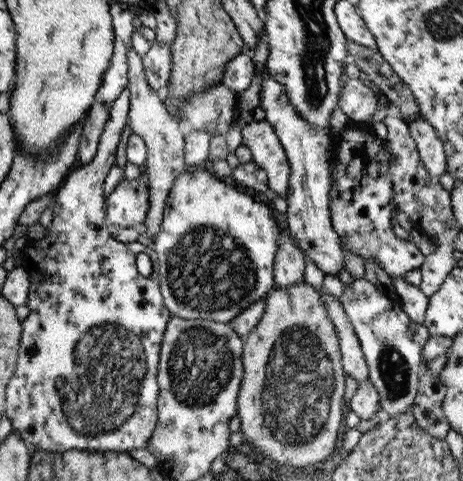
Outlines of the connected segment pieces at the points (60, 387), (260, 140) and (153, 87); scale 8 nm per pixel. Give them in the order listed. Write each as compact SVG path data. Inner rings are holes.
M126 88L120 92L117 98L114 98L110 104L109 119L103 126L103 132L100 135L96 154L91 159L91 162L81 165L71 171L64 177L61 184L55 189L52 204L51 228L46 230L42 239L37 239L29 242L22 250L20 266L25 268L27 279L29 279L29 286L27 290L27 300L25 305L29 308L29 314L20 321L21 336L16 355L16 367L8 380L7 386L4 390L5 406L4 414L11 423L11 428L19 432L22 440L30 440L34 446L34 450L41 449L45 451L62 453L71 449L82 451L119 451L125 452L127 450L135 450L135 448L147 448L147 440L155 428L156 421L156 402L158 396L158 386L155 380L155 373L157 373L158 355L160 352L161 339L167 321L170 319L167 307L163 306L163 299L160 293L158 276L156 272L156 256L155 251L150 246L144 246L137 241L133 243L123 243L113 240L108 230L108 224L104 219L104 212L101 210L103 204L102 190L103 180L109 168L114 163L114 156L119 144L121 131L127 121L127 114L130 106L130 89ZM139 252L145 252L152 264L152 271L147 277L139 275L135 269L135 258ZM34 349L33 356L27 356L27 351Z
M263 119L250 121L241 128L241 139L241 145L250 151L252 161L266 174L267 192L285 197L289 190L289 162L271 125Z
M149 42L149 49L141 58L147 87L155 94L161 94L167 86L171 70L170 44Z

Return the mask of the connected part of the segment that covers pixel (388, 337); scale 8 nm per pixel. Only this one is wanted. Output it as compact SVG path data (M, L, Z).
M354 278L351 282L343 284L343 289L338 298L347 316L347 320L352 326L355 336L358 338L360 349L368 370L368 380L375 386L378 392L378 405L391 416L407 412L413 402L418 385L418 376L421 373L423 342L429 336L427 329L422 323L413 322L400 307L400 302L394 295L379 294L371 282L365 278Z

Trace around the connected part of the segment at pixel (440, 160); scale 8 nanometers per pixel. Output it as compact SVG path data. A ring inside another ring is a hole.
M420 114L406 124L425 171L433 177L441 177L441 173L446 170L446 162L442 143L439 141L435 129Z

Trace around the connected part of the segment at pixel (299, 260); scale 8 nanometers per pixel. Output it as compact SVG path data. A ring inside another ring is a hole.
M281 230L273 260L273 278L276 286L285 287L303 281L303 268L305 268L303 254L293 246L287 232Z

